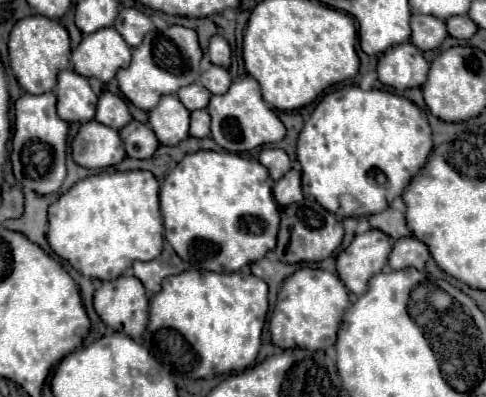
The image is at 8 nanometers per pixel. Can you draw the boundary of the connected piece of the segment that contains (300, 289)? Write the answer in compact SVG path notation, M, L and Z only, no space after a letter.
M298 269L284 281L278 291L278 303L270 319L272 343L280 349L304 347L318 351L332 347L336 343L336 331L348 305L348 291L338 275L324 269Z

